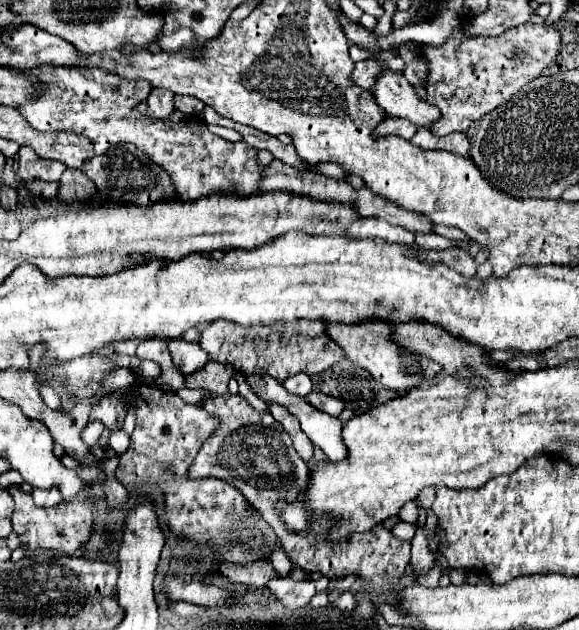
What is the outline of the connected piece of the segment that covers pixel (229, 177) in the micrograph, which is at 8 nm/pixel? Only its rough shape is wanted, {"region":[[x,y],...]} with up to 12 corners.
{"region":[[40,66],[18,106],[36,130],[104,154],[132,142],[184,200],[254,194],[256,150],[174,110],[152,122],[151,85]]}

